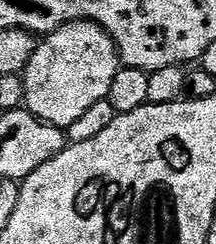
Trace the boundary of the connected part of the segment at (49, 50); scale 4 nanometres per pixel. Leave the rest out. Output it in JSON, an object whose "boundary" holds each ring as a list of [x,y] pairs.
{"boundary":[[[68,22],[55,32],[44,35],[37,43],[35,56],[27,64],[23,79],[25,82],[24,109],[52,126],[67,128],[75,124],[75,120],[85,118],[92,106],[110,97],[113,81],[123,63],[117,52],[117,45],[111,40],[109,33],[94,22]]]}

